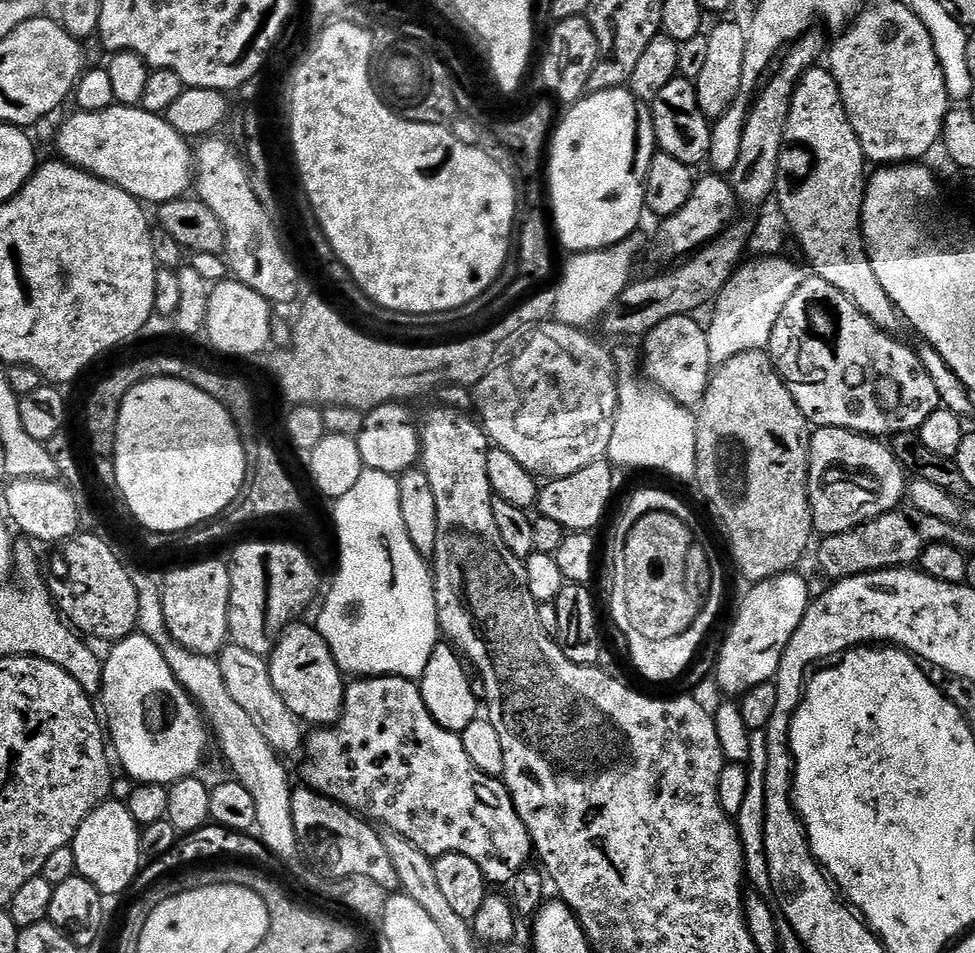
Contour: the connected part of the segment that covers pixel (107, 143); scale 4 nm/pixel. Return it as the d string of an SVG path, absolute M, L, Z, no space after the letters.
M113 106L107 108L106 110L102 110L101 112L82 112L79 110L73 111L73 116L69 118L68 121L65 122L64 125L60 128L60 133L56 136L56 148L61 157L67 163L73 164L75 168L80 168L83 172L89 172L92 176L97 176L98 178L102 178L106 182L110 182L114 186L118 186L122 190L126 190L131 194L135 200L143 202L145 205L151 206L159 206L165 204L166 202L170 202L171 200L179 200L181 197L185 195L184 192L187 188L191 189L194 184L194 152L190 147L188 149L189 141L185 139L185 137L180 136L178 134L178 130L174 130L174 126L170 126L167 122L167 119L163 115L147 112L144 108L139 106Z

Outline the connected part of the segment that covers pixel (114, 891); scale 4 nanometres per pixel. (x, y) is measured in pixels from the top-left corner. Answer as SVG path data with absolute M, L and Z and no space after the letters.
M109 798L95 808L78 826L76 837L72 839L74 862L79 875L87 878L99 890L101 896L111 898L120 896L136 880L140 872L141 825L134 822L127 803L120 804L115 798Z

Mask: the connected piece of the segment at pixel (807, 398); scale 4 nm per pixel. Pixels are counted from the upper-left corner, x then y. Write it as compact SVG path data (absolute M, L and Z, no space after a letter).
M809 275L802 286L794 290L794 298L786 302L786 310L782 310L774 326L767 351L809 425L845 428L862 436L889 438L899 432L915 433L930 418L928 383L934 379L933 373L924 369L914 349L887 336L884 330L881 325L870 322L842 290L830 286L830 282L818 275Z

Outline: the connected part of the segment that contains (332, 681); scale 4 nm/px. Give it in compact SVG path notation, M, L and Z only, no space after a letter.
M304 623L290 624L280 633L267 661L269 678L297 720L312 724L308 726L331 726L344 710L346 676L336 665L334 654L319 630Z

